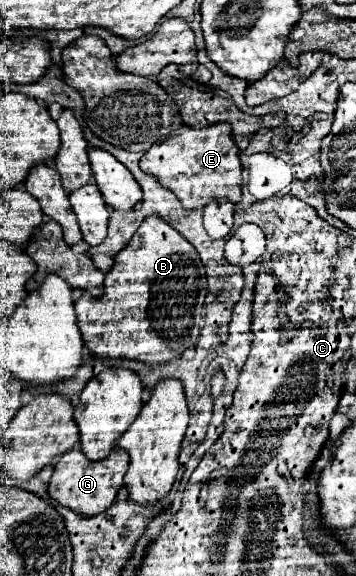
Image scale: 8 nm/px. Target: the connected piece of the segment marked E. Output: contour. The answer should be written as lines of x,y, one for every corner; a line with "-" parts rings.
214,124
200,130
182,126
178,134
170,134
168,140
164,138
162,142
156,142
140,158
140,170
154,176
164,188
168,188
186,210
204,208
212,200
238,204
242,198
240,150
230,136
228,124

